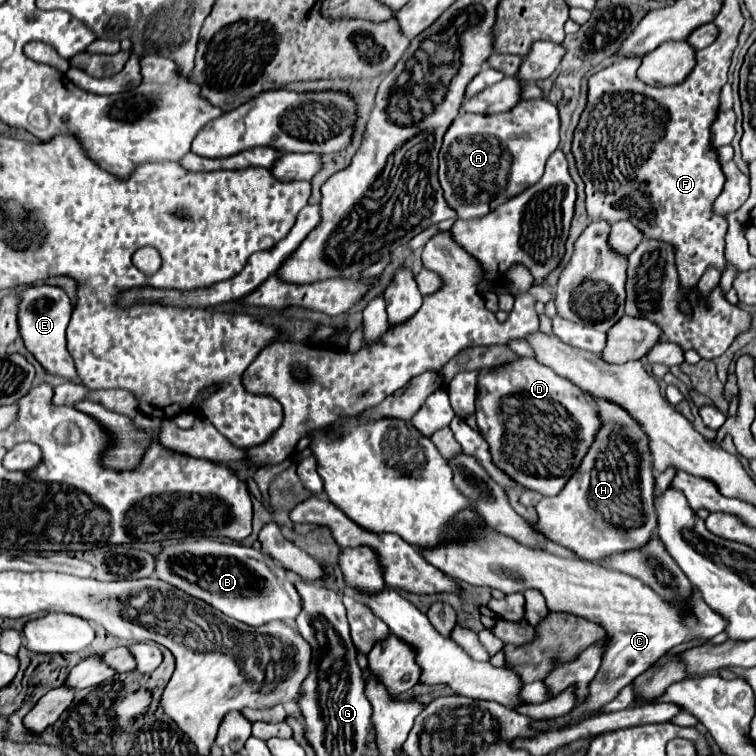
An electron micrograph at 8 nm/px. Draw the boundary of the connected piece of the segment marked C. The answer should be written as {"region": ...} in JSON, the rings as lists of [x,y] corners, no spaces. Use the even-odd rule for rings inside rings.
{"region":[[[491,528],[475,530],[465,540],[441,544],[427,552],[421,550],[421,554],[427,558],[429,564],[443,570],[455,580],[469,582],[473,586],[497,588],[503,594],[525,592],[529,588],[535,588],[543,594],[551,612],[575,614],[605,628],[611,638],[611,644],[603,656],[603,668],[599,676],[591,682],[587,704],[581,704],[579,708],[571,710],[569,714],[557,720],[571,720],[587,712],[597,712],[603,704],[611,702],[623,686],[631,684],[639,674],[643,674],[655,660],[665,656],[671,648],[695,638],[711,638],[723,632],[727,626],[727,620],[705,604],[699,590],[693,590],[685,602],[673,604],[655,594],[639,578],[611,568],[603,568],[593,562],[561,558],[547,550],[523,546],[517,540],[499,534]],[[687,614],[693,616],[695,628],[687,628]]]}

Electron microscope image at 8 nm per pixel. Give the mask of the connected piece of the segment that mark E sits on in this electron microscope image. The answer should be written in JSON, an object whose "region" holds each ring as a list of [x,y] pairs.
{"region":[[[35,284],[21,290],[19,334],[23,338],[25,348],[35,356],[35,360],[45,368],[47,374],[55,374],[67,378],[73,384],[81,384],[65,340],[65,328],[69,324],[69,318],[71,318],[71,300],[61,288],[49,284]]]}

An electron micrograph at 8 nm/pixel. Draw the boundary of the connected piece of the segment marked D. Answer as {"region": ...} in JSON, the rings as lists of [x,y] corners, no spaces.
{"region":[[[519,358],[515,360],[513,364],[509,366],[503,366],[503,368],[497,368],[497,370],[481,370],[479,374],[479,390],[483,390],[477,398],[477,426],[479,426],[479,434],[485,438],[485,442],[489,444],[489,450],[491,450],[491,458],[493,458],[493,464],[505,472],[509,478],[513,478],[523,490],[535,490],[535,492],[541,492],[543,496],[557,496],[563,486],[567,484],[567,480],[575,474],[575,470],[579,468],[583,456],[587,454],[587,448],[591,448],[591,444],[595,442],[595,432],[599,432],[599,424],[603,424],[599,420],[599,410],[597,410],[597,402],[591,394],[583,392],[581,388],[577,388],[575,384],[571,384],[567,378],[561,378],[557,376],[551,368],[539,364],[535,358]]]}

